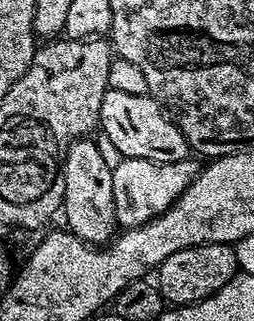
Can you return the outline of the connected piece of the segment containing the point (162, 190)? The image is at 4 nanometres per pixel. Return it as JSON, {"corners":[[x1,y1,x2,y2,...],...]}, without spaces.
{"corners":[[128,157,115,167,112,175,112,195,116,203,116,219,119,226,144,225,170,209,184,190,193,183,200,168,193,159,176,163,156,163,148,159]]}

